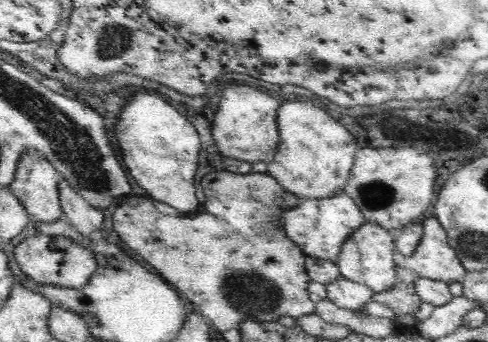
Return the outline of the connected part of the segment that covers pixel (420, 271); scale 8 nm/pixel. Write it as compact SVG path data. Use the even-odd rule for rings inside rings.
M435 217L424 220L422 225L423 237L418 243L414 254L404 258L404 268L413 270L422 278L442 281L448 284L464 282L468 270L466 270L465 266L462 266L455 250L449 245L446 229Z

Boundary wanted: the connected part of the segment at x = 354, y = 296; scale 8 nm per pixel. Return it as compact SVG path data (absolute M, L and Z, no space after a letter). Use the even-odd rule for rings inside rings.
M340 277L326 285L327 298L339 307L360 313L373 300L374 291L365 284Z

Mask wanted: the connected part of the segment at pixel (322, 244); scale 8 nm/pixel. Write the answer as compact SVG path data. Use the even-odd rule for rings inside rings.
M344 191L336 196L322 200L310 199L309 201L300 201L292 209L285 210L285 231L294 242L305 252L307 256L320 258L322 260L336 262L341 253L342 245L347 238L356 232L358 227L366 224L366 218L358 205Z

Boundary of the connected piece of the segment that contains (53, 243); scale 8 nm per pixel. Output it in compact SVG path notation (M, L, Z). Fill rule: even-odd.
M32 234L24 238L15 248L16 262L21 269L36 282L42 284L53 283L56 286L74 287L84 286L92 274L97 271L97 255L92 250L82 246L76 239L65 235Z

